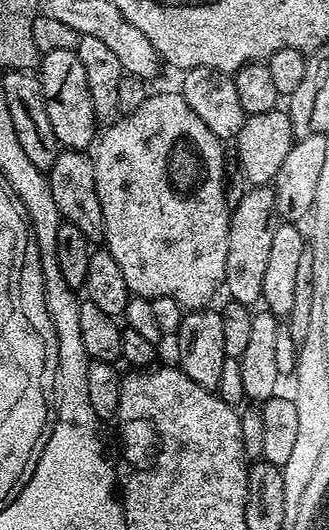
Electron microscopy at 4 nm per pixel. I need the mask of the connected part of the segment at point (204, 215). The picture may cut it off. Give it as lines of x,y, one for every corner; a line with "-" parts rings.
172,90
172,92
160,92
157,96
149,95
133,112
121,115
120,119
114,121
113,124
107,125
99,133
94,144
95,148
96,154
94,153
92,164
97,198
101,202
102,218
104,219
102,240
108,243
105,244
106,251
114,258
114,262
118,262
118,270
122,270
122,278
126,278
129,293
133,297
165,296
166,298
174,298
174,302
178,302
180,307
185,310
205,307
211,301
208,299
216,291
221,291
224,283
224,271
226,270
230,208
229,205
224,205
224,186
226,186
224,177
225,145
217,136
210,134
210,130
204,125
202,118
198,118
198,114
194,114
194,110
190,110
190,106
186,106
184,97
180,95
179,91

